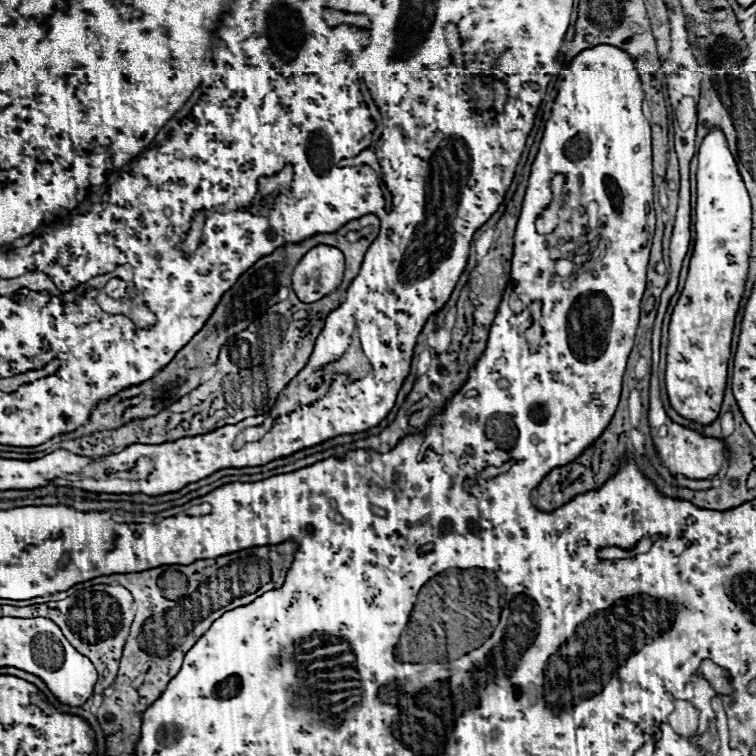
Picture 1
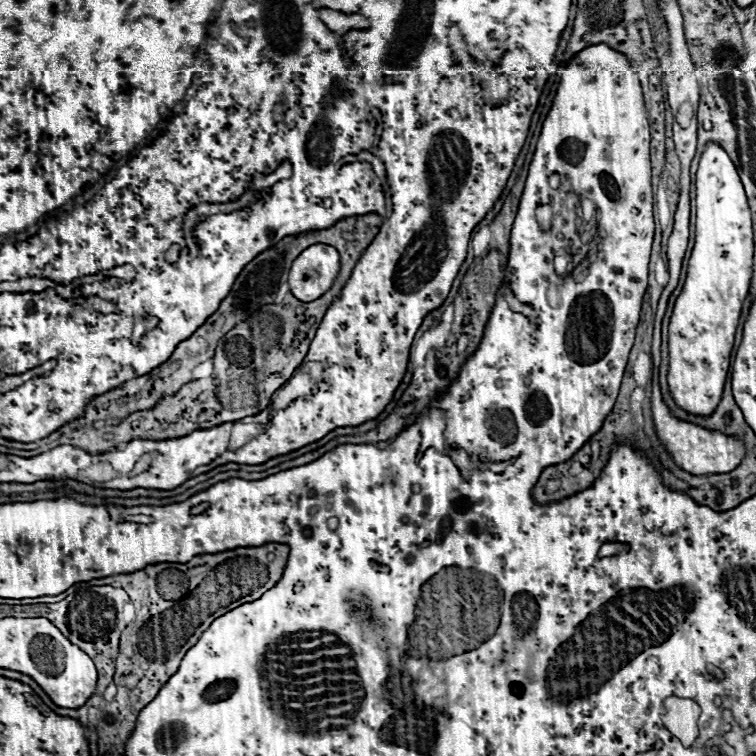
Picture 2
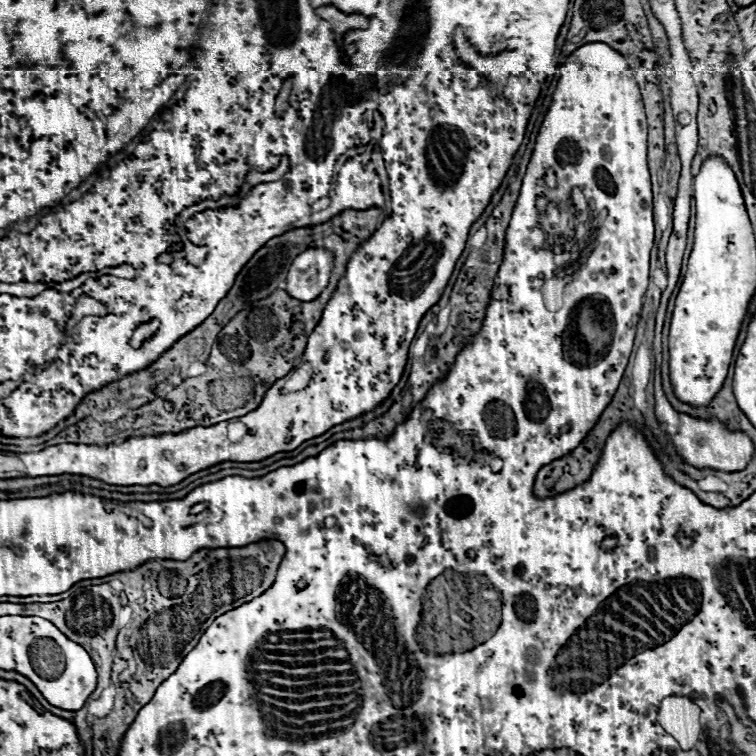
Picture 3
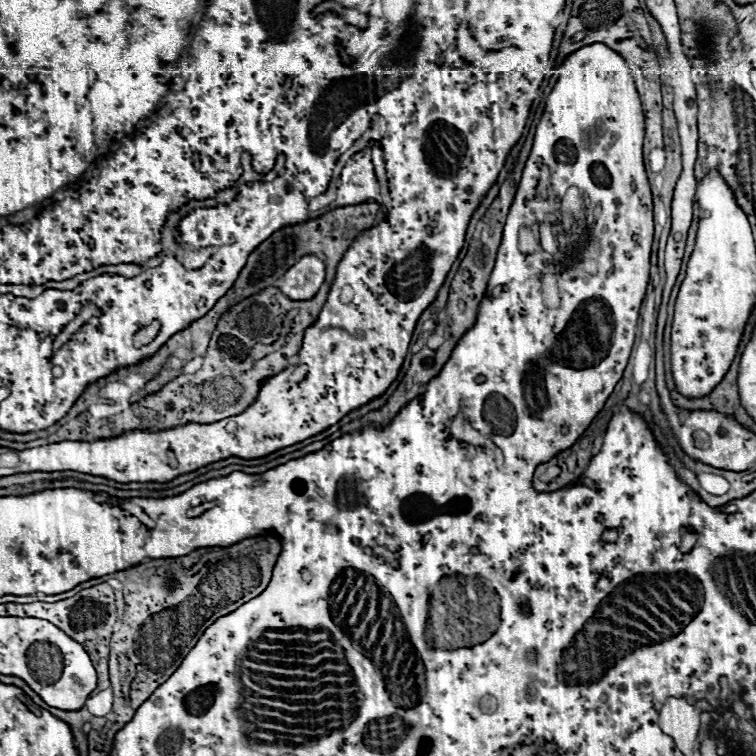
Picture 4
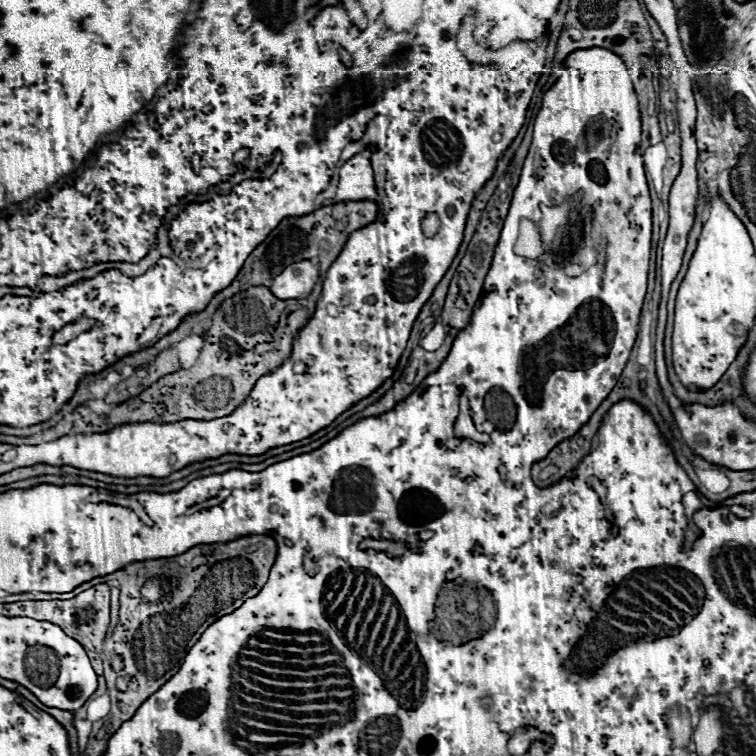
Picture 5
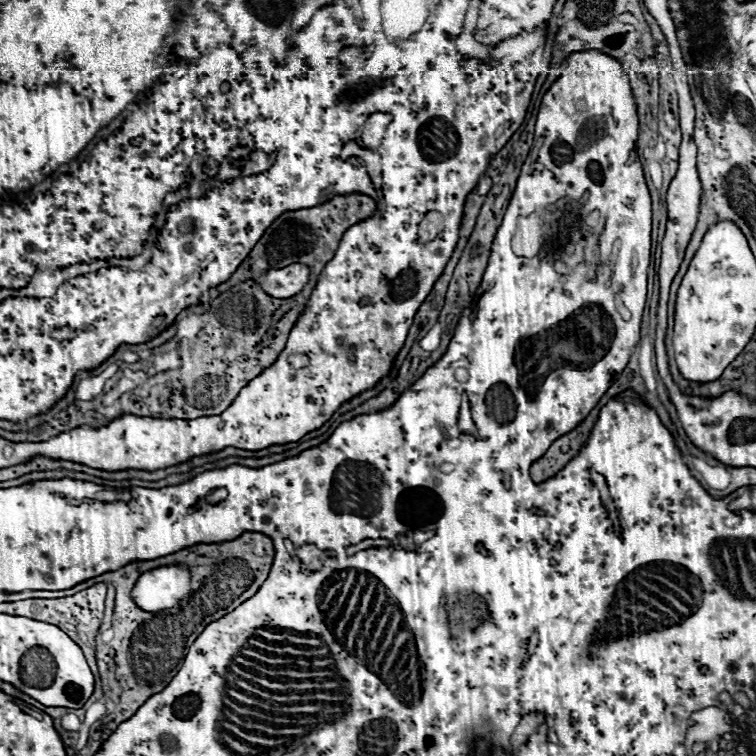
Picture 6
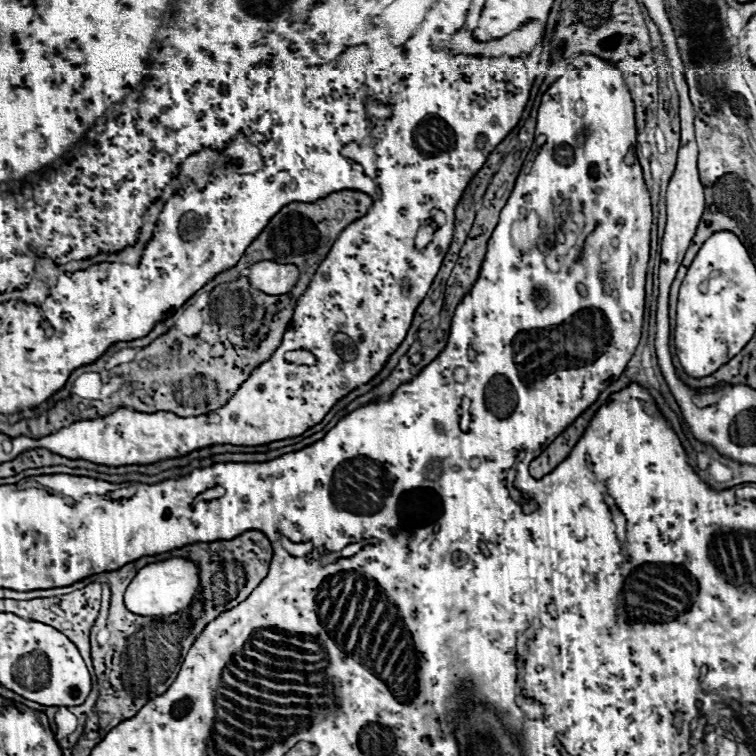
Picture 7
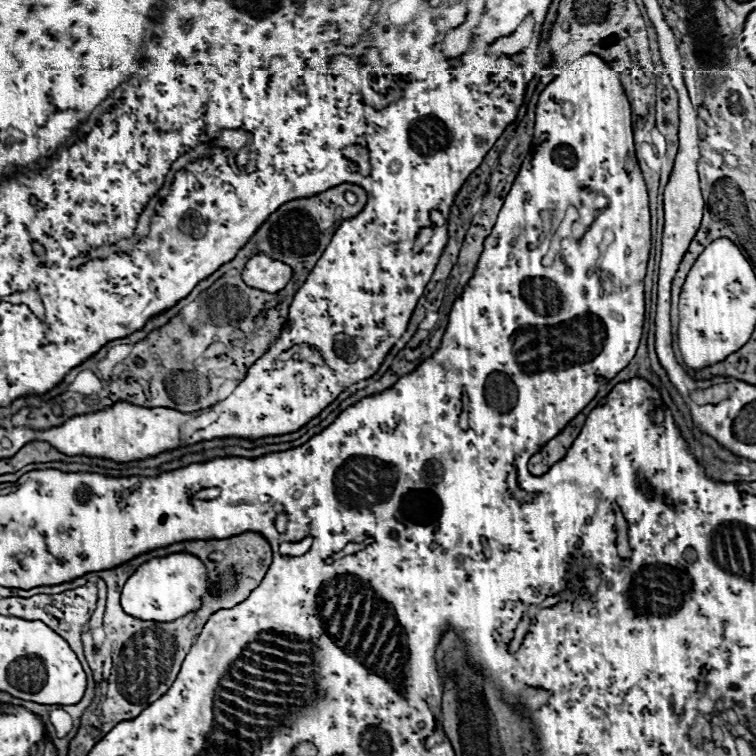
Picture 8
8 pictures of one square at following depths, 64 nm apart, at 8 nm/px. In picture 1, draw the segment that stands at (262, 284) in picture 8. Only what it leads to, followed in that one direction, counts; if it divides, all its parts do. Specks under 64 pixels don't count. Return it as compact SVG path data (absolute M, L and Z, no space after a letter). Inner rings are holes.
M316 246L296 266L292 274L292 288L302 302L318 302L340 286L344 268L344 254L338 248Z

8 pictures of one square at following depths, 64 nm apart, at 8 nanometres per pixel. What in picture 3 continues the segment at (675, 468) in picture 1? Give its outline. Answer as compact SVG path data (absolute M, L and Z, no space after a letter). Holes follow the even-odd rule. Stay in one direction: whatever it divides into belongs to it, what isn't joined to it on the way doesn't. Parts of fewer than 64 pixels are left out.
M656 368L656 378L654 378L654 398L656 398L656 418L660 422L660 426L664 428L666 436L670 436L676 452L680 454L680 458L698 468L712 468L712 470L722 470L722 472L736 472L742 470L748 460L754 454L754 444L750 442L750 438L744 432L730 432L724 424L714 422L714 420L698 420L692 418L688 414L678 414L672 410L672 406L668 404L662 384L660 384L660 368Z

